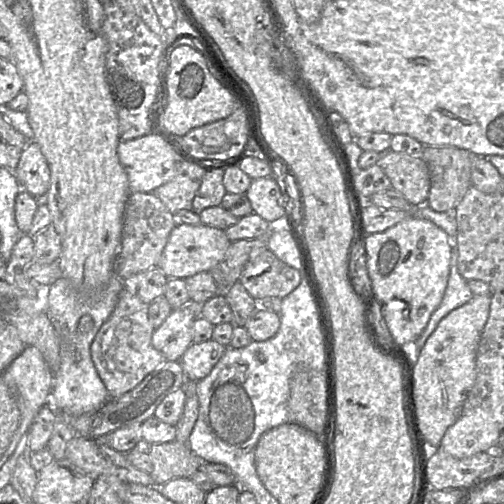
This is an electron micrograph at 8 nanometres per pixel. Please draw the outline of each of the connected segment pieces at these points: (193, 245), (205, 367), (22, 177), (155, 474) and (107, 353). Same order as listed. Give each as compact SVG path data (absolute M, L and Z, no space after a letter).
M178 222L170 232L157 268L169 279L186 279L199 272L209 272L224 259L230 244L224 230L204 224Z
M214 340L192 343L179 359L186 379L199 381L208 376L226 349Z
M29 141L21 153L14 175L23 190L39 199L49 189L50 168L39 145Z
M177 440L152 444L148 453L153 465L150 475L157 486L174 478L190 478L202 464L187 443Z
M123 289L108 320L91 345L91 357L110 397L119 397L135 388L148 374L165 363L165 356L151 343L155 330L148 317L149 304Z

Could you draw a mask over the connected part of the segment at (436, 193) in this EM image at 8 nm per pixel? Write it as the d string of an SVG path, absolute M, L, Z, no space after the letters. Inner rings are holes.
M424 146L422 158L430 175L427 205L437 212L454 211L472 186L471 153L454 146Z

